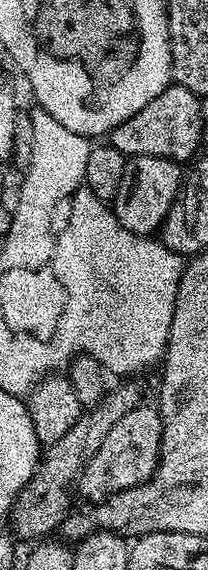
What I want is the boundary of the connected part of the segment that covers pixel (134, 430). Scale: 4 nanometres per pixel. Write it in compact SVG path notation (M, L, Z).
M134 406L123 416L119 415L110 425L108 434L103 436L93 455L86 462L86 497L92 502L99 499L98 488L127 490L136 488L158 470L162 450L162 414L157 407Z

